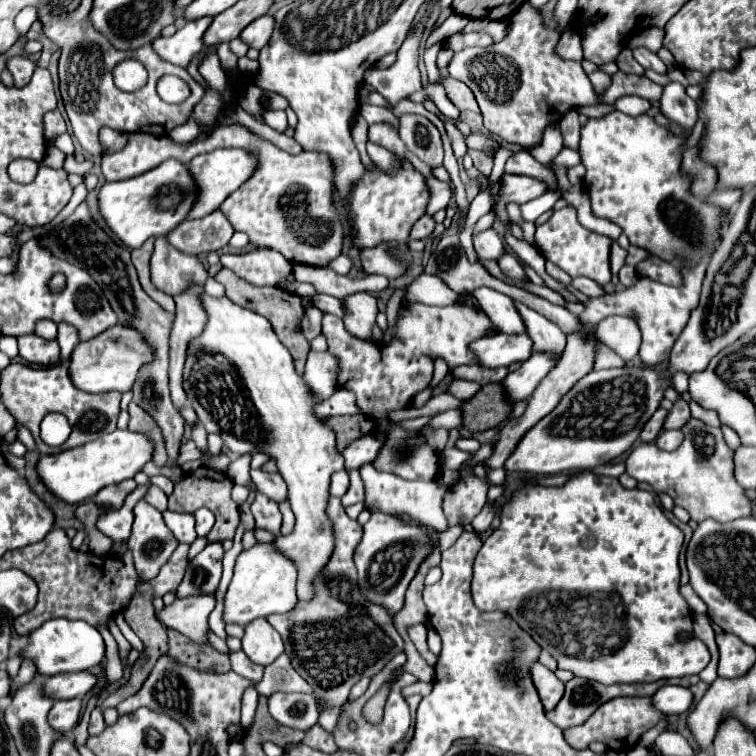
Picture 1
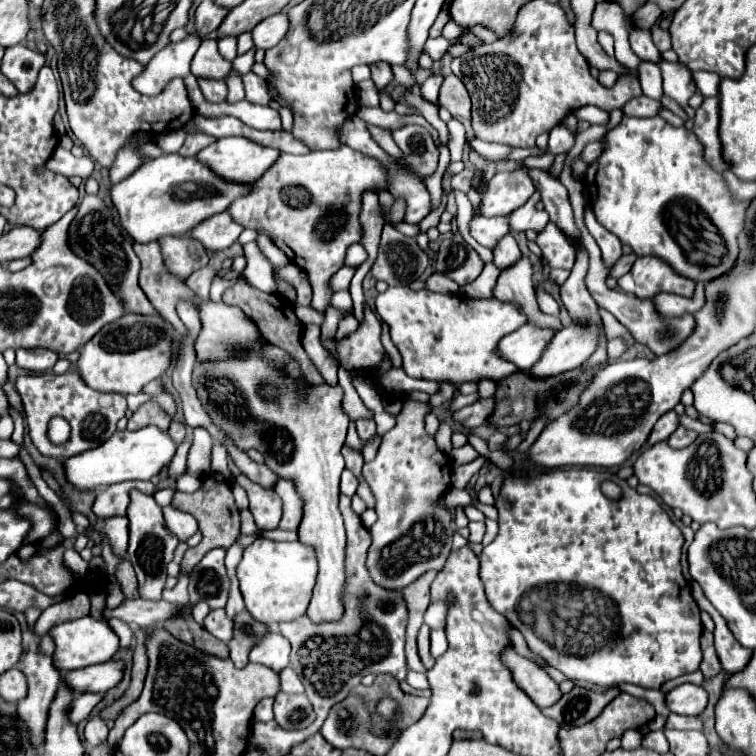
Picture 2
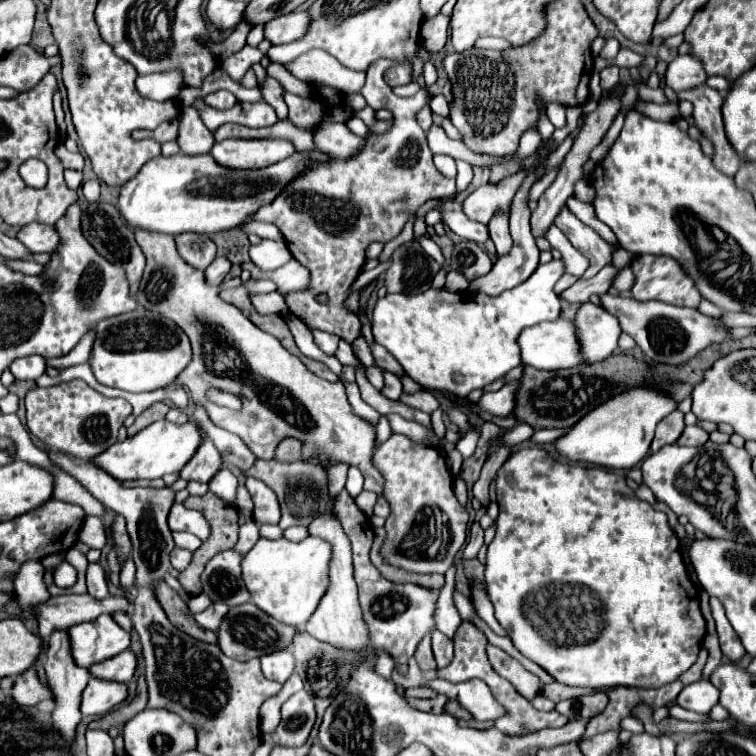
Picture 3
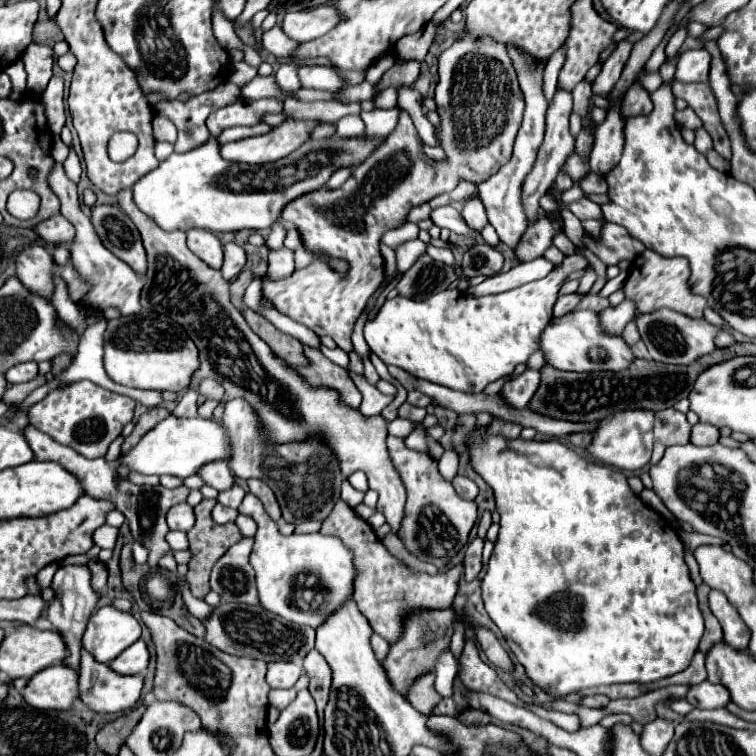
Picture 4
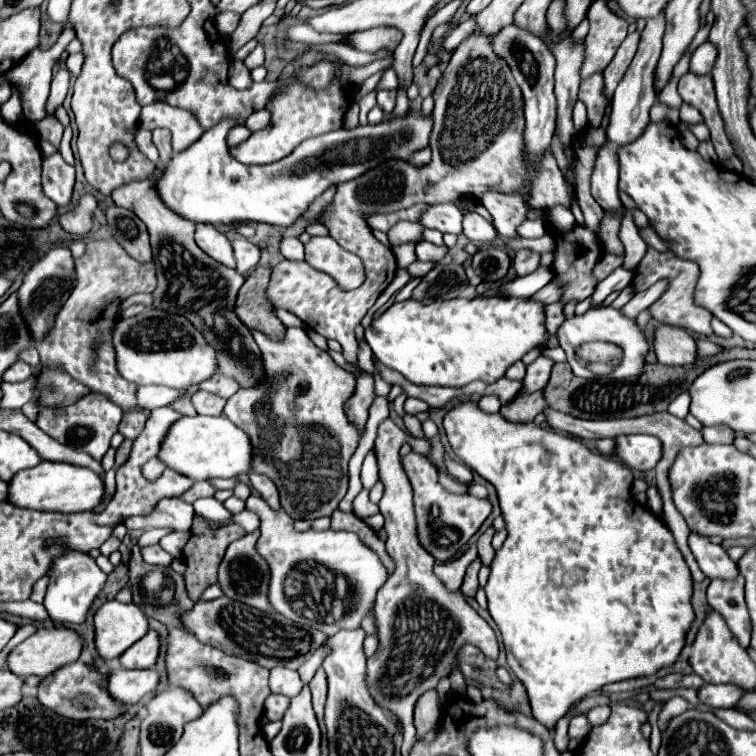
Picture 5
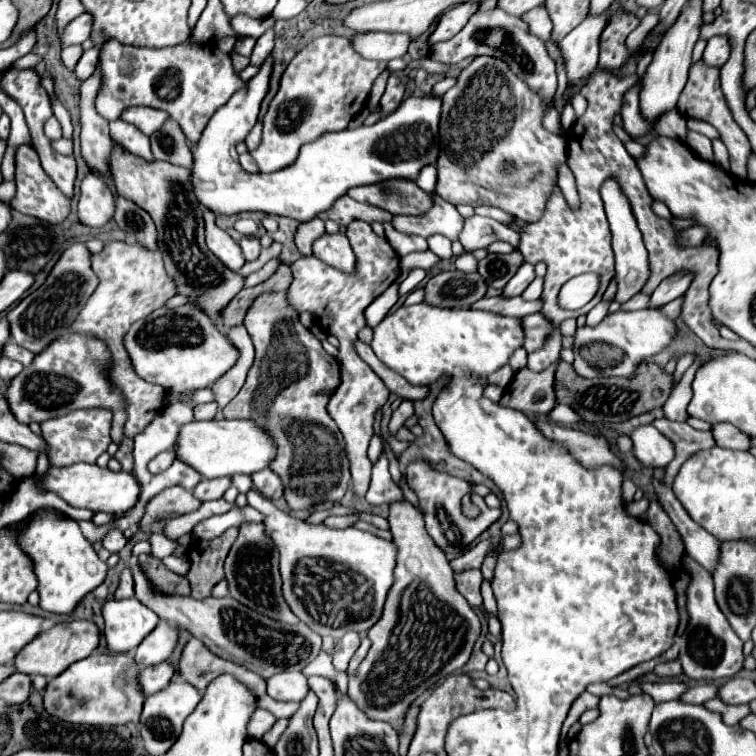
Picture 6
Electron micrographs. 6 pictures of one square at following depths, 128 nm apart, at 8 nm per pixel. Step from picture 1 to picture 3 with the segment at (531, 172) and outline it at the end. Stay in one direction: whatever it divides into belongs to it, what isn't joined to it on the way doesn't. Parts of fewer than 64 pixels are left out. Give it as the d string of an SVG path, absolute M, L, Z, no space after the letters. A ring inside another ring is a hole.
M562 206L562 210L558 212L558 216L554 218L554 224L564 232L564 236L572 242L572 246L588 258L590 266L586 268L582 278L592 278L596 276L596 272L610 262L610 254L614 250L614 246L606 244L592 228L588 228L586 224L582 224L570 210L568 206Z

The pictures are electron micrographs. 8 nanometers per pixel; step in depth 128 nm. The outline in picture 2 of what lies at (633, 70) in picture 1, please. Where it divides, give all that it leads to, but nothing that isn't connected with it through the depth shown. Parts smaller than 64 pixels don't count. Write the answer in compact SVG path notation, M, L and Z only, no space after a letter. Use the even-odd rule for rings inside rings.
M642 61L637 69L644 95L660 100L663 95L662 75L658 64Z

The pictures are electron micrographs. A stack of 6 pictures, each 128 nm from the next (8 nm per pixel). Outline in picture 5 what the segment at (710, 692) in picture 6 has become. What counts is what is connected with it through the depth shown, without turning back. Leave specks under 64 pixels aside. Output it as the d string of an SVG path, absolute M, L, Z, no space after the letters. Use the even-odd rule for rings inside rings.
M672 698L672 700L668 700L668 702L664 704L660 716L658 716L658 728L660 728L660 732L666 732L668 722L670 722L674 716L682 714L684 710L688 710L688 702L686 702L684 698Z

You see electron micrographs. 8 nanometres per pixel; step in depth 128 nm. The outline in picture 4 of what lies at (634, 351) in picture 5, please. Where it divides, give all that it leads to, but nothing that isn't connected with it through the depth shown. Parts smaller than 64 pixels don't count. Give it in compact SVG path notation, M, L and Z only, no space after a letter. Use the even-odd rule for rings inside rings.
M576 310L570 312L562 318L554 318L540 334L538 338L538 350L544 354L546 364L558 368L558 370L572 370L572 372L594 372L594 370L620 370L620 368L628 368L628 364L632 362L632 352L630 348L624 344L624 340L620 336L608 336L604 332L600 332L598 326L598 316L592 310ZM592 348L602 350L606 356L592 360L588 356L588 352Z

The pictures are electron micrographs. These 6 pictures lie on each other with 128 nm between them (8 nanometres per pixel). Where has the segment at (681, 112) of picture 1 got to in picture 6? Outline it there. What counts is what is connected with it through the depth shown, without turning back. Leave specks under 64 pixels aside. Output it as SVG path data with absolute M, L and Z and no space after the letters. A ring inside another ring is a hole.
M716 36L708 40L708 46L704 50L702 62L714 68L720 68L730 56L730 46L728 46L728 38L726 36Z

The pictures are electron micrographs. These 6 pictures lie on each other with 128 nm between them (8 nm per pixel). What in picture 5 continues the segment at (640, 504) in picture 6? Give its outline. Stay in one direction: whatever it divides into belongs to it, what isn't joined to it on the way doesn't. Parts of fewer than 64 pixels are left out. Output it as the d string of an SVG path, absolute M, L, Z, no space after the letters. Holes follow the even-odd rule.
M649 486L647 489L647 501L645 506L647 508L652 509L652 513L656 515L661 515L663 510L662 510L662 499L659 494L659 491L656 486Z

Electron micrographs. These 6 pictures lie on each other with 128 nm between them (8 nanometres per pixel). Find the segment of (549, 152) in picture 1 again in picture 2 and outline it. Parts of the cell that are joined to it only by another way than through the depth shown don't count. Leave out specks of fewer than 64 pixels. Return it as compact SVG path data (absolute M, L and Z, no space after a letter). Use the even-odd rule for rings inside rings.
M470 140L470 146L474 150L478 150L480 154L484 154L490 160L504 160L512 148L504 146L504 144L494 144L494 142L484 142L484 140Z

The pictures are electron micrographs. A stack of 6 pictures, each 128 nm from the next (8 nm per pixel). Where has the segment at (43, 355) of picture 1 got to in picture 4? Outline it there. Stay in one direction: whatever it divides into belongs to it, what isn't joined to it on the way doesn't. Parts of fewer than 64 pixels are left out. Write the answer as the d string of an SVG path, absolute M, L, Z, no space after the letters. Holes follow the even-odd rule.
M22 362L22 364L16 364L12 366L8 372L6 372L6 380L10 384L16 384L16 382L28 382L32 378L38 376L38 364L36 362Z

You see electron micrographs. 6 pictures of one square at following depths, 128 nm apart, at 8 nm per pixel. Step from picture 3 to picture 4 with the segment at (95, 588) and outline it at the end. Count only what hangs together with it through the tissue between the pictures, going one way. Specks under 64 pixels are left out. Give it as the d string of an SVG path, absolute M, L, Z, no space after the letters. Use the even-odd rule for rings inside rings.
M90 560L88 568L92 572L92 588L98 592L98 596L102 596L106 586L106 566L100 560Z

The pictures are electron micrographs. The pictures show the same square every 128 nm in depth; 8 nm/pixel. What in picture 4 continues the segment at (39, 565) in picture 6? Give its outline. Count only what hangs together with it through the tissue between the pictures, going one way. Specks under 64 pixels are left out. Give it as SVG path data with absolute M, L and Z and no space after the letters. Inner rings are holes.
M66 566L66 570L56 570L54 580L52 580L52 588L54 588L56 596L50 602L46 616L66 644L68 654L62 662L68 668L80 672L80 636L86 628L86 622L88 622L92 610L96 608L96 602L98 602L98 596L90 586L90 570L86 566Z

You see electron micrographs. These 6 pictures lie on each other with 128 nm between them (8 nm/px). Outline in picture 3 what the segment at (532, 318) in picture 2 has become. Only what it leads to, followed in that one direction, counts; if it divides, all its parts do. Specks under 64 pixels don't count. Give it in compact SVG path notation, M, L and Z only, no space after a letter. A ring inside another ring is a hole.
M528 176L528 180L522 184L522 188L518 190L518 194L514 196L512 200L512 208L510 208L510 234L512 234L512 240L514 240L514 246L512 250L508 252L508 256L502 256L498 258L498 262L494 262L492 270L484 276L480 276L476 282L470 282L470 291L478 292L482 294L488 294L488 296L494 296L498 292L504 292L504 290L510 290L510 288L516 288L520 286L524 280L528 280L528 276L532 276L532 272L536 270L538 266L538 246L534 242L534 236L530 232L530 208L526 204L526 198L528 198L528 190L530 186L534 184L534 176Z

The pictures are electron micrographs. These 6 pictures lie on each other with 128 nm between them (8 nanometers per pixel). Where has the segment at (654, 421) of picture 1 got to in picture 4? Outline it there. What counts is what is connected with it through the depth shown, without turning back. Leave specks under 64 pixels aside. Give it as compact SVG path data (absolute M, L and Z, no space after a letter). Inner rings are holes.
M666 408L656 412L654 424L654 449L650 464L657 464L663 457L668 446L672 444L688 444L690 440L690 424L686 416L674 408Z

